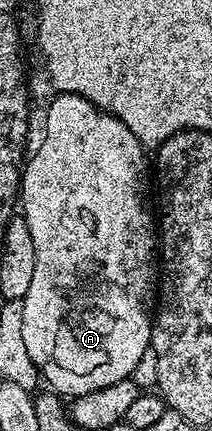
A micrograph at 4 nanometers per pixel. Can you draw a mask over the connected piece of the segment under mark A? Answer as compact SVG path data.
M60 94L59 99L55 99L47 107L47 132L43 135L43 140L39 143L39 148L35 152L30 152L29 158L21 167L21 207L23 203L23 211L21 218L29 225L29 233L33 236L33 253L37 253L37 262L33 269L33 281L29 284L29 293L25 293L25 297L21 300L23 312L18 312L17 317L21 321L21 341L25 341L25 349L29 353L29 357L33 357L35 367L39 371L40 376L44 380L47 379L52 388L60 396L78 397L96 391L97 389L105 389L109 385L113 385L122 379L130 379L133 369L137 369L137 361L141 361L141 357L151 346L151 325L153 322L153 304L157 299L157 219L151 216L151 207L147 204L147 155L143 143L119 120L116 115L102 111L100 107L93 107L89 101L85 101L79 95Z

